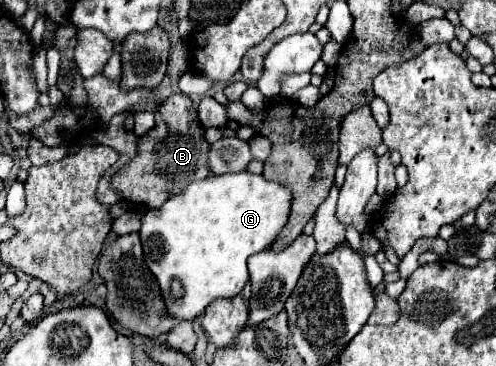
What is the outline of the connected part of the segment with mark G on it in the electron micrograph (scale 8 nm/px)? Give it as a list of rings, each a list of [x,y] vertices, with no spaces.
[[[227,173],[211,175],[207,179],[191,183],[181,195],[171,197],[163,207],[147,211],[141,219],[141,241],[145,263],[159,281],[169,315],[175,319],[195,319],[205,313],[207,305],[215,299],[233,299],[243,291],[249,281],[247,259],[259,251],[269,249],[281,227],[285,227],[291,211],[291,199],[287,187],[275,181],[267,181],[263,175],[253,173]]]

